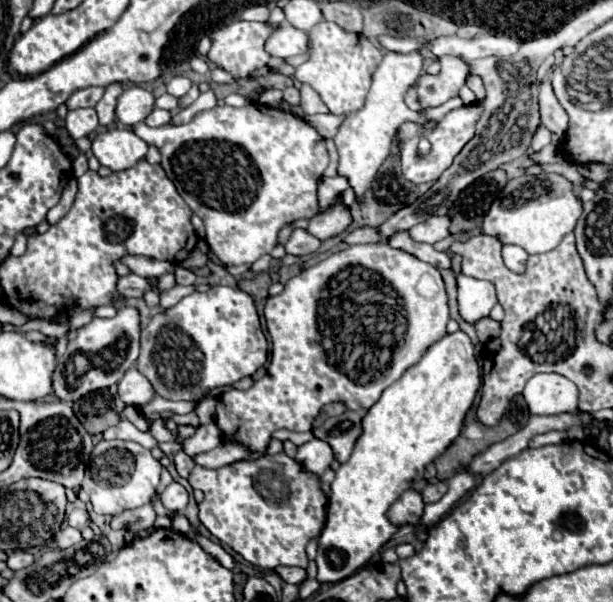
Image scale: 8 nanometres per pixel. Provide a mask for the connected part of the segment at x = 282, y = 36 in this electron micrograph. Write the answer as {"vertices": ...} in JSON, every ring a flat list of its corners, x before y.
{"vertices":[[289,22,283,24,265,44,267,52,271,56,279,58,289,58,297,54,305,54,309,50,309,36,297,28,293,28]]}

